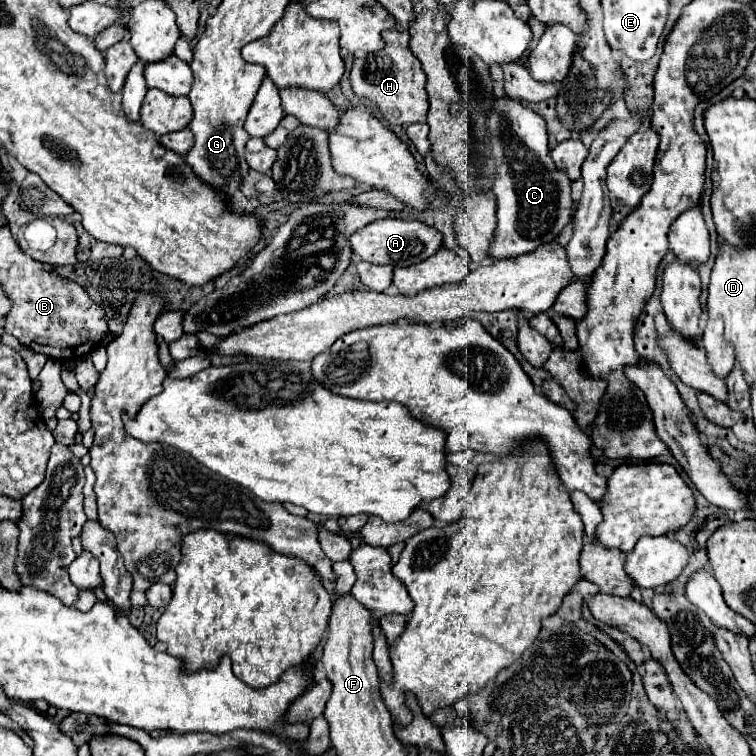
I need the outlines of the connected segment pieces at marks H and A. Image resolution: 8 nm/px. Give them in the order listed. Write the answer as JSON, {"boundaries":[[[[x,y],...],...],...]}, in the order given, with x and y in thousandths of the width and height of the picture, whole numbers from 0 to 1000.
{"boundaries":[[[[517,37],[504,45],[509,53],[509,63],[501,69],[485,71],[480,79],[467,82],[464,90],[464,116],[467,122],[488,132],[504,151],[512,156],[515,164],[546,164],[546,161],[562,161],[565,146],[567,146],[567,132],[565,132],[565,101],[557,90],[557,82],[552,74],[544,69],[541,61],[541,45],[530,42],[525,37]]],[[[517,288],[496,291],[496,294],[475,302],[462,315],[464,331],[475,341],[480,341],[491,349],[499,349],[499,352],[517,349],[517,352],[525,352],[525,354],[546,352],[546,349],[554,349],[557,344],[573,339],[583,328],[583,317],[586,317],[586,312],[575,302],[570,302],[570,299],[565,299],[554,291],[533,294],[533,291],[517,291]]]]}

